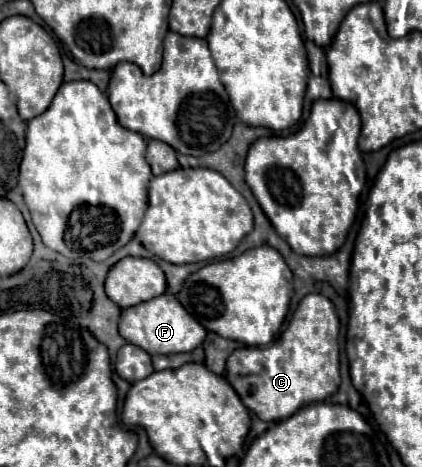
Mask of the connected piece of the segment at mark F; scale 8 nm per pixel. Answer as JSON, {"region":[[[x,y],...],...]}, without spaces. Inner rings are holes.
{"region":[[[168,292],[162,296],[156,296],[148,302],[142,302],[138,306],[124,308],[122,316],[120,316],[120,334],[126,342],[144,348],[152,356],[154,354],[190,352],[190,350],[198,348],[206,338],[204,326],[200,326],[200,322],[196,322],[184,310],[184,306],[180,306],[178,298],[174,294],[168,294]]]}

